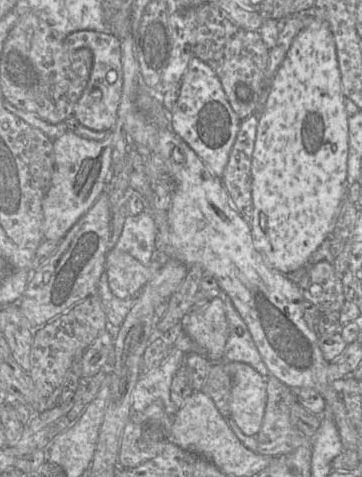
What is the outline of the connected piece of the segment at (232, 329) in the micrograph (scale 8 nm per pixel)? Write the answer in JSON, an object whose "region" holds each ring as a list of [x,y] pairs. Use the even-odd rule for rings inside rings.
{"region":[[[220,289],[220,299],[225,305],[229,336],[224,349],[224,361],[250,365],[264,378],[272,376],[252,339],[248,327],[235,309],[227,293]]]}

